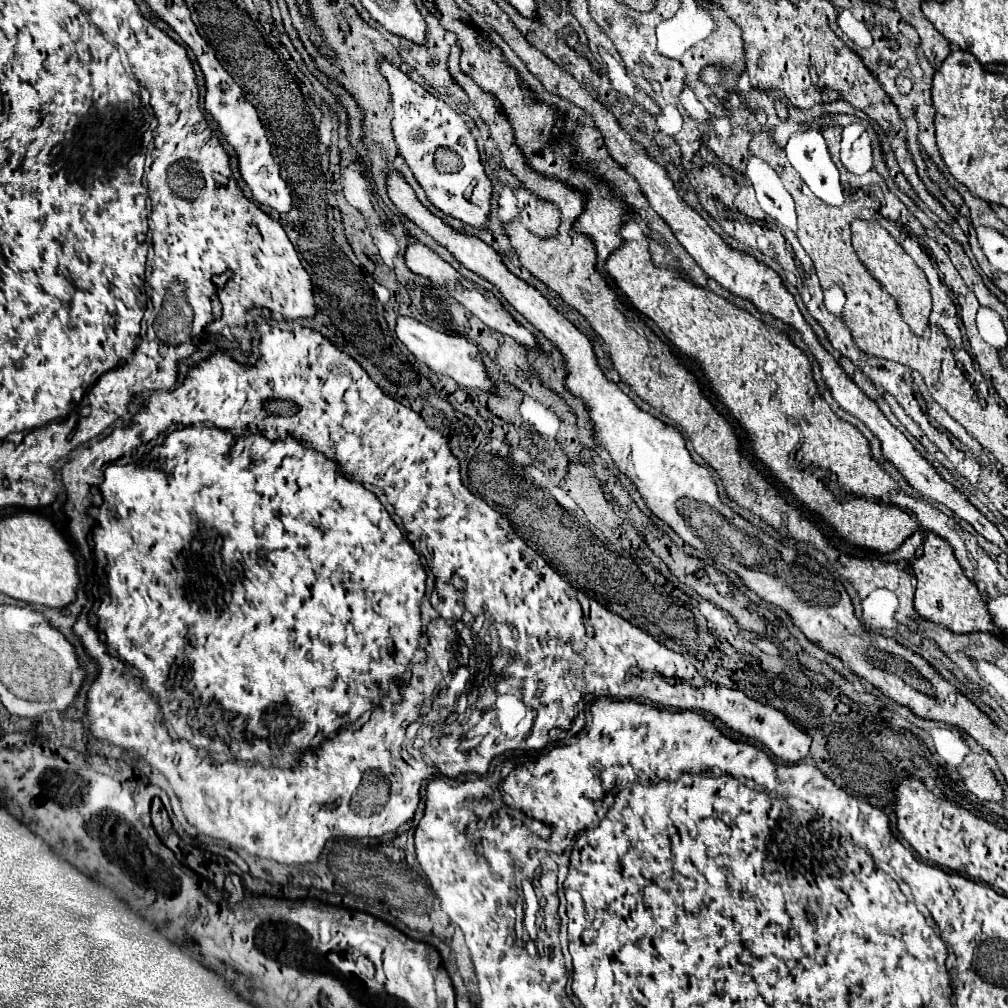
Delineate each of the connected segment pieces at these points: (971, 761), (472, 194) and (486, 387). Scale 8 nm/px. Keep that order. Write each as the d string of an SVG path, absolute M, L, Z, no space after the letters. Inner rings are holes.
M968 754L964 758L964 762L960 764L958 772L960 772L966 788L970 792L974 792L980 800L996 800L996 802L1004 800L1002 786L998 784L998 780L994 778L994 772L988 768L988 764L984 762L982 756Z
M382 60L380 72L390 84L390 94L394 98L392 134L400 154L426 192L428 200L446 216L452 216L476 230L486 230L494 186L484 172L476 140L472 138L464 118L390 62Z
M398 318L396 324L396 336L398 340L414 354L416 360L428 364L430 370L434 370L436 374L444 374L454 378L460 386L466 388L476 388L476 390L484 390L484 392L496 392L496 384L492 382L492 378L488 376L484 362L482 362L482 352L464 336L460 334L444 334L438 330L428 328L426 324L414 320L414 318Z

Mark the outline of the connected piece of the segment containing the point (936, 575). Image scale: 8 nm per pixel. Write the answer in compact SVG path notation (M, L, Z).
M918 530L912 534L898 550L890 552L884 556L888 562L908 562L914 570L914 576L918 580L916 586L916 598L914 598L914 608L916 612L932 620L936 624L944 624L956 634L968 634L968 632L990 632L992 636L1006 640L1006 634L992 622L992 616L988 612L988 604L982 598L978 586L964 574L960 568L952 546L936 536L930 530Z

